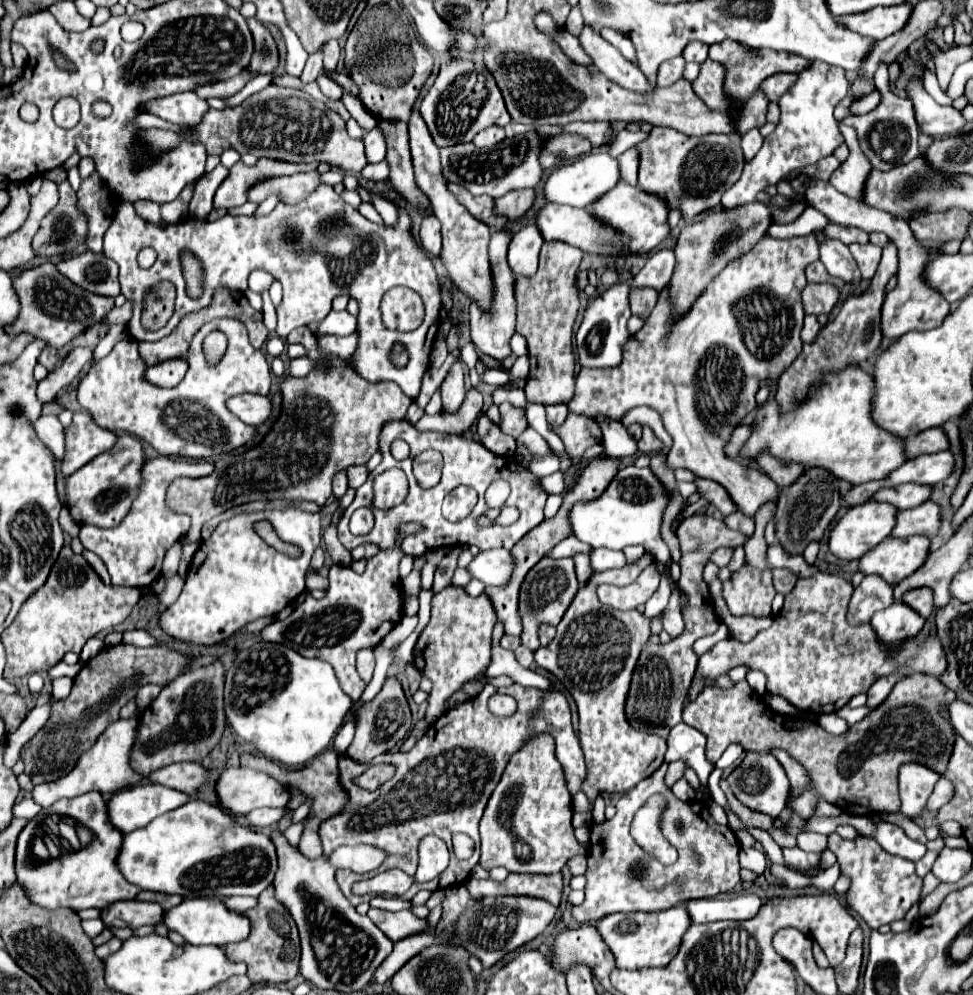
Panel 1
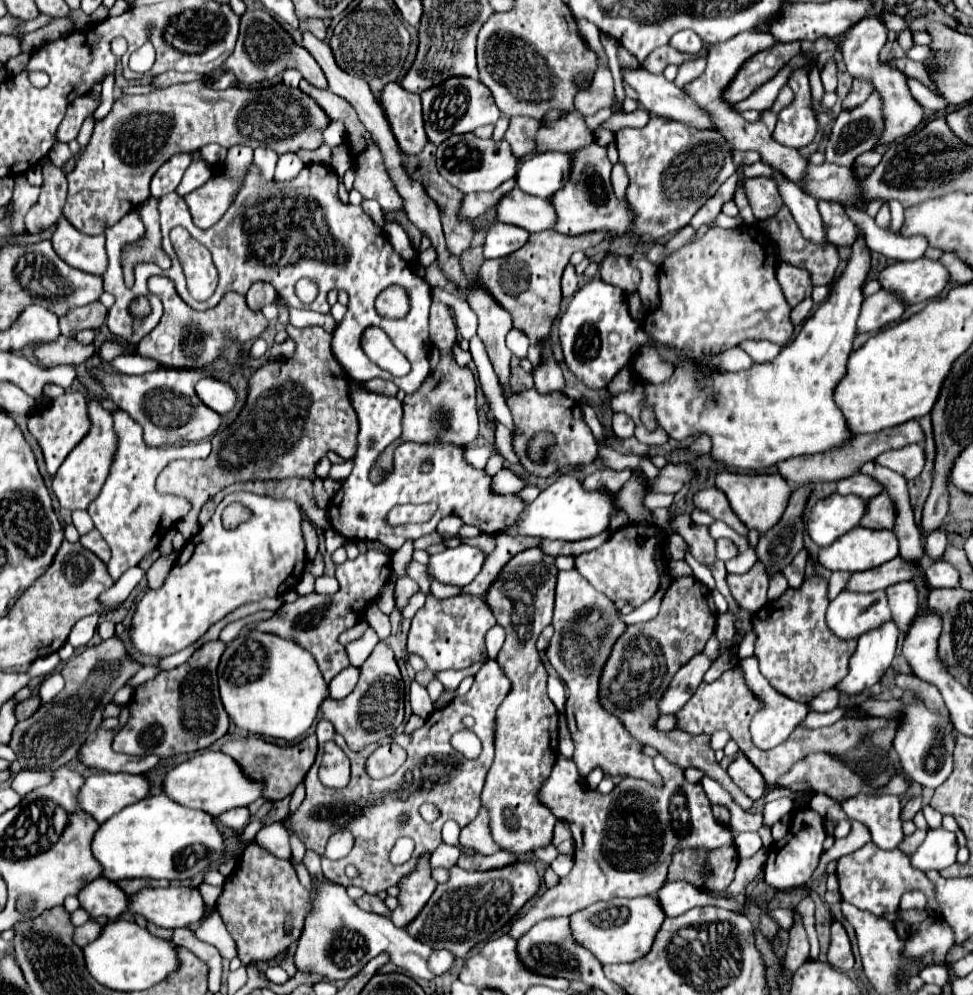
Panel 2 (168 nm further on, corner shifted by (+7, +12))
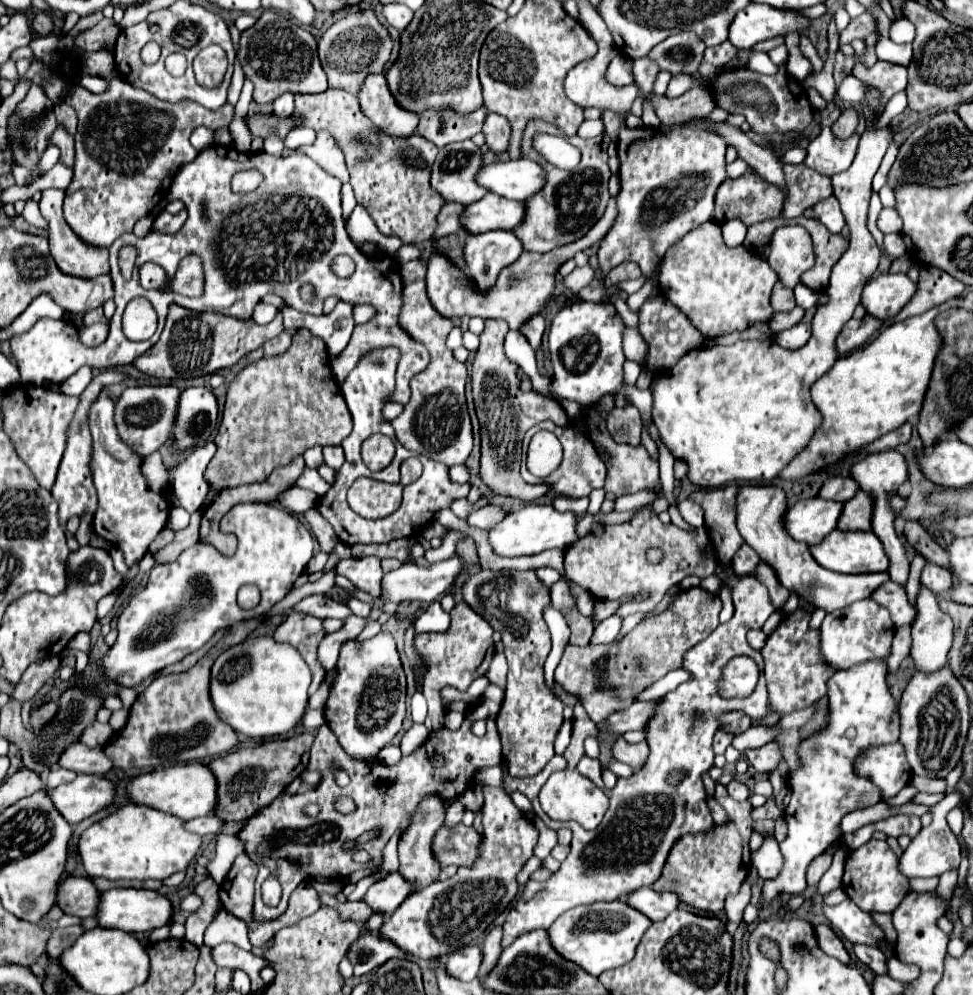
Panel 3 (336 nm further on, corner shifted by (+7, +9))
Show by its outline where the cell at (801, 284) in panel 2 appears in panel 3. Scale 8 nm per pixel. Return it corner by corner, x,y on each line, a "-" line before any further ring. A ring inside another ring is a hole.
778,281
774,285
774,291
772,291
772,307
776,311
792,311
796,307
796,299
794,299
794,291
792,289
786,289
782,285
782,281

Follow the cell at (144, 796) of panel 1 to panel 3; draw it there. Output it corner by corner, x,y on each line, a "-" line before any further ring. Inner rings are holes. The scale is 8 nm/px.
78,775
72,783
48,793
70,825
78,825
98,811
112,809
116,803
116,785
102,775

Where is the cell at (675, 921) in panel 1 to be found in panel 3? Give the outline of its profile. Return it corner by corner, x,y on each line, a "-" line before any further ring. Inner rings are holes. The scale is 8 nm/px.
610,901
610,903
580,905
562,913
552,923
548,933
554,949
562,957
578,963
582,969
598,977
608,969
626,965
626,961
634,957
638,941
644,937
650,925
652,921
646,915
638,913
638,909
634,909
632,905
626,905
626,901

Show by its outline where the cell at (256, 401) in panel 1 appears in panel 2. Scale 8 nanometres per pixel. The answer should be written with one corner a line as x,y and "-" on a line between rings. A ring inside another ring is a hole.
200,378
194,386
198,398
202,400
204,406
218,414
226,414
234,408
236,404
236,392
222,380
212,380
212,378

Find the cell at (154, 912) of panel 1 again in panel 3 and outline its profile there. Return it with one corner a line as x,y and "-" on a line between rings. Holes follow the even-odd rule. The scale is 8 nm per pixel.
72,875
72,877
64,877
60,881
58,907
64,913
84,919
84,917
92,917
98,913
100,897
102,897
102,893
96,889
96,885
90,877

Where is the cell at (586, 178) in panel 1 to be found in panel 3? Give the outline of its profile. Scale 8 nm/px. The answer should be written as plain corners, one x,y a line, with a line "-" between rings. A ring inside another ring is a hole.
532,159
494,161
482,167
478,183
506,199
526,201
526,197
532,197
546,185
546,173
542,165

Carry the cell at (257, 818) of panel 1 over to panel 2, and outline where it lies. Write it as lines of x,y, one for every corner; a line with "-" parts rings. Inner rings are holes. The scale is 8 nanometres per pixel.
234,808
230,812
224,812
222,816
216,816
216,820
232,830
244,830
244,826
250,820
250,812
248,808

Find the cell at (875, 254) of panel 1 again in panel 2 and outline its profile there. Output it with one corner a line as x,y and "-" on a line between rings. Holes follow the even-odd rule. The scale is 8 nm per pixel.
818,200
818,210
820,210
822,222
824,222
826,240
836,246
850,246
856,238
856,226
846,216
844,206
838,202

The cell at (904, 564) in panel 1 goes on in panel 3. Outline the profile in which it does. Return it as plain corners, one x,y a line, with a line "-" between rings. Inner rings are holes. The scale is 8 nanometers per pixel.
832,531
820,545
810,547
812,557
830,571
836,573
876,573
886,571
890,559
886,557
886,551
874,531

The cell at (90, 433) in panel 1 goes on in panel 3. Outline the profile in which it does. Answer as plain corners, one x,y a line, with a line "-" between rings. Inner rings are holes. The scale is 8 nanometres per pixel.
20,385
10,389
2,397
2,415
4,415
4,429
10,441
16,445
18,455
34,473
36,481
44,489
52,489
54,477
58,473
58,465
62,461
62,453
66,449
68,427
78,407
78,397
68,397
64,393
54,393
46,387
32,387

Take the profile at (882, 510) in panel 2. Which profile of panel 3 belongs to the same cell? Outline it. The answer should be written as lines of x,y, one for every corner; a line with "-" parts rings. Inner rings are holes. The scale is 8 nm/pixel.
858,491
854,499
844,503
838,529
840,531
870,531
872,529
872,513
874,499
866,491

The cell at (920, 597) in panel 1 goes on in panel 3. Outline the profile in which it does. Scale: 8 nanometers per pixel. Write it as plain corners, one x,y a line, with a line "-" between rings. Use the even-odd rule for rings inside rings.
886,581
884,585
880,585
872,593
872,599
878,601
882,607
886,607
890,611
892,621
894,621
896,627
910,625
916,617
916,609
910,605
904,585
898,585
894,581

